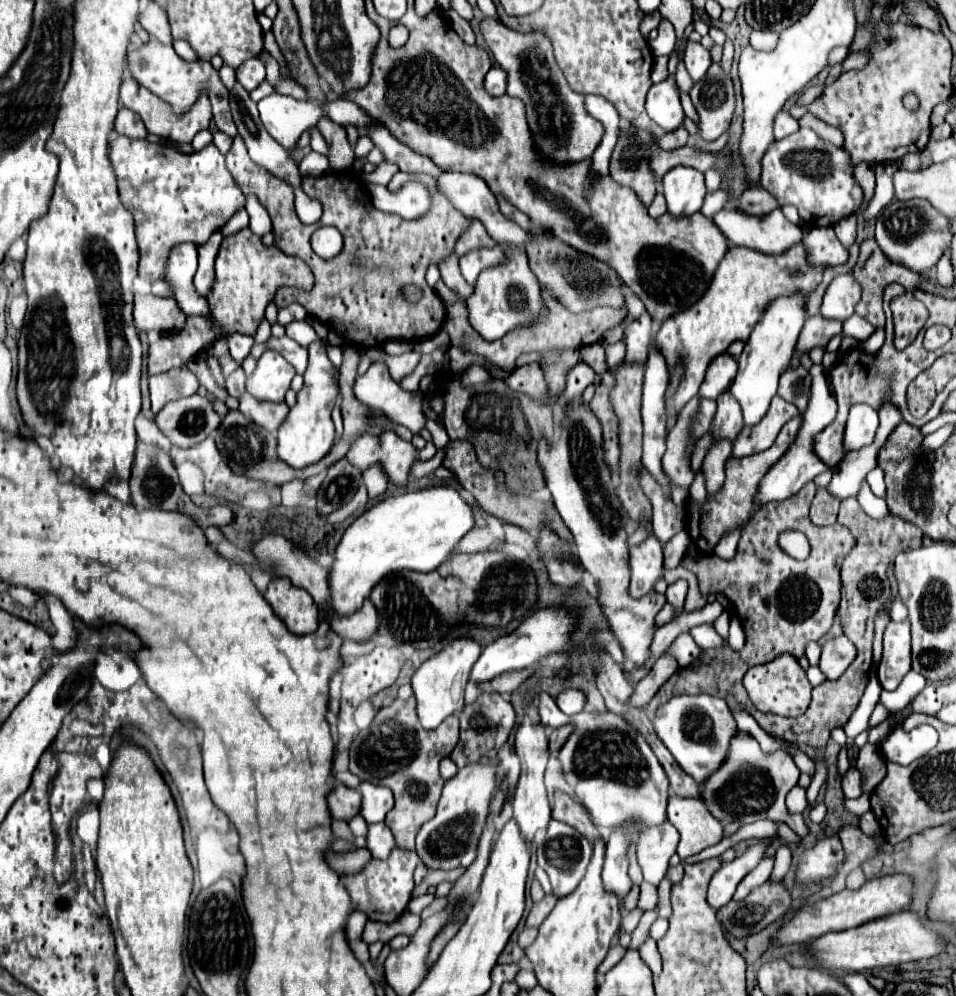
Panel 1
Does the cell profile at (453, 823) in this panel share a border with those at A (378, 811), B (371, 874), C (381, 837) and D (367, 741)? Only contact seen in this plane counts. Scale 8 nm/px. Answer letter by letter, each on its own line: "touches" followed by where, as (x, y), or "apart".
A: apart
B: touches (417, 855)
C: apart
D: touches (430, 818)

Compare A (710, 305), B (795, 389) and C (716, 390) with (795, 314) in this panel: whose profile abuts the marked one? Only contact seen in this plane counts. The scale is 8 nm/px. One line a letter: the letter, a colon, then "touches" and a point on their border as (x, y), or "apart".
A: touches (766, 310)
B: touches (779, 376)
C: touches (734, 376)

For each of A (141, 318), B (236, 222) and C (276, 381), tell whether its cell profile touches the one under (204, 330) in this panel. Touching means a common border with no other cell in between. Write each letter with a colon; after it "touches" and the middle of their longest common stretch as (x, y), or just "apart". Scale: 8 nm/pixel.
A: touches (174, 330)
B: touches (236, 231)
C: apart

